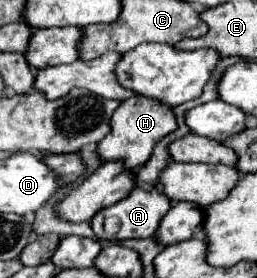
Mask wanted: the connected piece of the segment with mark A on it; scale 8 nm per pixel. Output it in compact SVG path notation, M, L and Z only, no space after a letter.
M135 188L125 200L103 208L91 218L91 228L101 240L127 240L127 238L149 238L155 236L159 224L167 210L171 208L171 200L163 196L157 188Z

